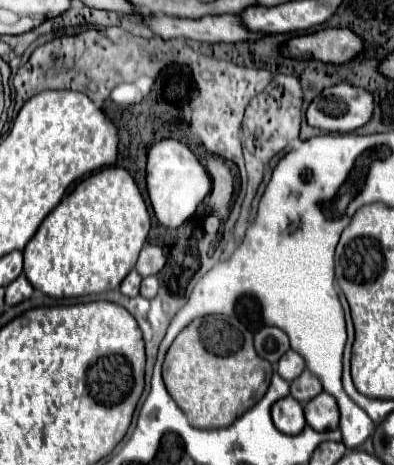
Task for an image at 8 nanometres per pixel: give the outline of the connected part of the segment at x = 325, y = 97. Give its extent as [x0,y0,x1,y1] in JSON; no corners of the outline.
[306,85,374,133]

